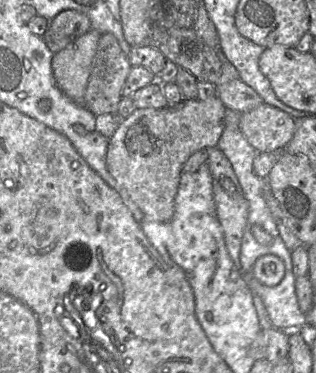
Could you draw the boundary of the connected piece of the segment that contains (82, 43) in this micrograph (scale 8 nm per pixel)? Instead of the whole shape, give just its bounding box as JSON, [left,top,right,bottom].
[51,29,100,107]

